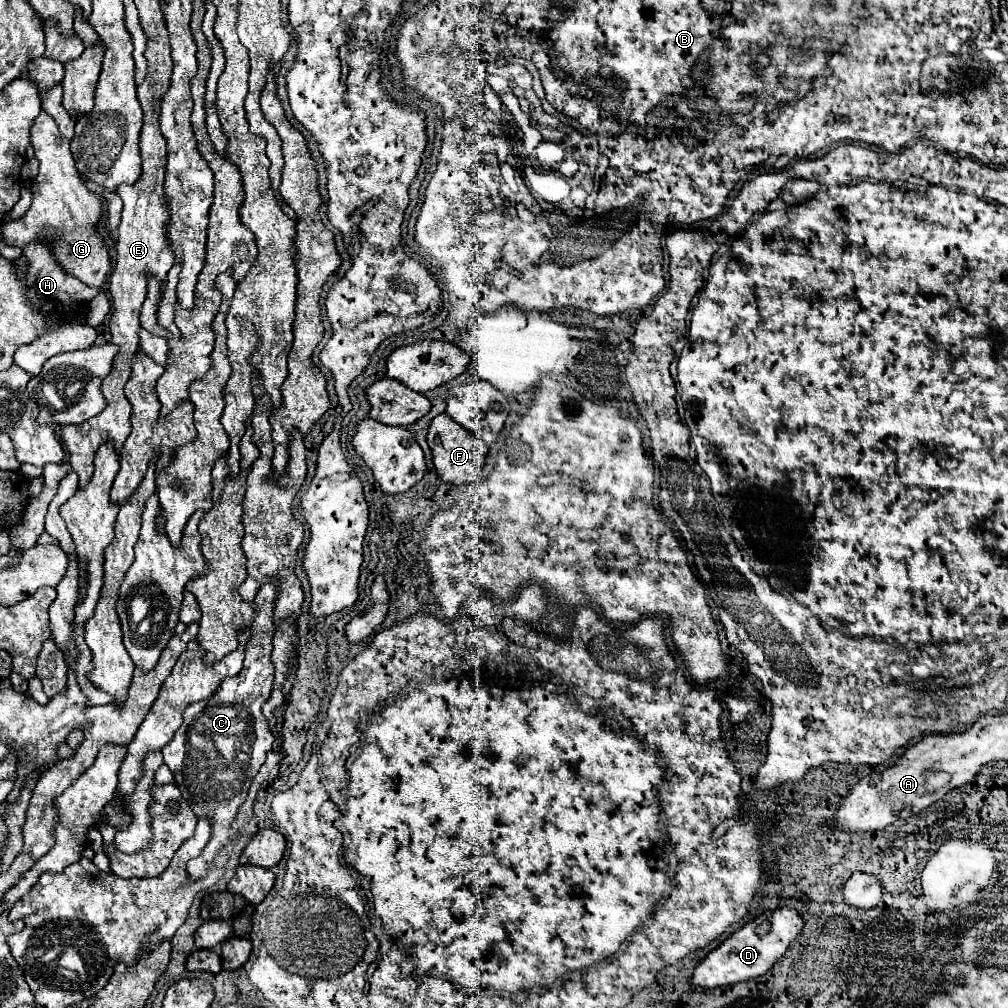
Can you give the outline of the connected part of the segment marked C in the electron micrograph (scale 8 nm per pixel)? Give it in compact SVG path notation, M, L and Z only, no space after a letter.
M263 584L253 600L255 604L255 616L253 616L253 624L251 624L251 638L247 640L245 646L245 662L243 662L243 670L239 676L223 680L221 688L217 688L217 692L213 692L213 696L209 696L209 700L201 700L197 704L189 704L189 708L185 708L183 714L183 724L181 728L175 732L173 740L163 748L163 758L165 764L169 766L169 770L175 776L175 784L179 786L183 798L189 802L191 810L195 812L195 816L205 816L209 818L211 824L211 840L209 844L203 848L203 852L187 862L187 872L191 880L199 880L207 874L209 864L213 862L213 858L217 856L217 852L229 842L229 834L231 824L241 808L241 804L247 800L247 792L251 786L253 776L259 772L261 764L265 762L265 754L269 750L273 750L273 732L267 724L267 718L261 714L261 706L269 700L271 690L273 690L273 662L271 662L271 650L273 650L273 634L275 634L275 622L271 620L273 616L273 608L275 608L275 598L277 598L277 588L273 584Z

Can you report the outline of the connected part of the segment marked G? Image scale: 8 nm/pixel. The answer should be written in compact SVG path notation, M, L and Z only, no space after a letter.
M41 112L35 118L35 124L31 128L31 146L35 148L35 156L39 160L39 174L31 186L33 204L25 218L3 224L3 238L7 244L23 248L29 242L37 242L39 236L45 234L53 242L53 258L61 268L65 268L71 276L83 280L87 286L101 288L111 272L107 248L103 244L103 238L95 230L97 222L103 216L101 198L87 190L75 168L69 140L61 136L55 120L47 112Z

